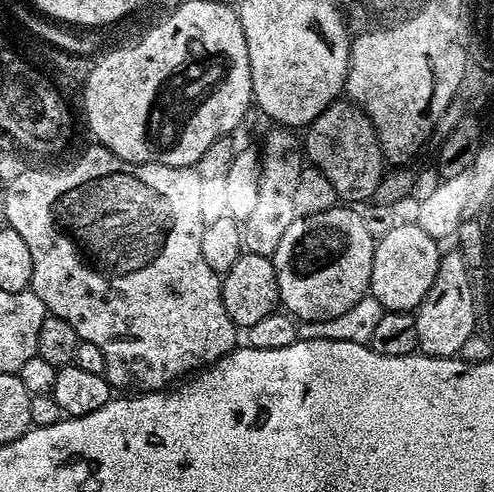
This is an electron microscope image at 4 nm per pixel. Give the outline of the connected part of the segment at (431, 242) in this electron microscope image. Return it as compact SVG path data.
M394 228L373 247L371 297L381 302L382 311L416 311L425 301L429 286L435 284L439 261L439 242L418 228Z

